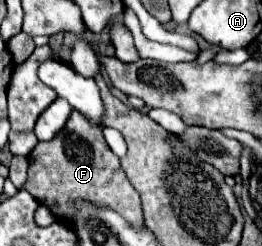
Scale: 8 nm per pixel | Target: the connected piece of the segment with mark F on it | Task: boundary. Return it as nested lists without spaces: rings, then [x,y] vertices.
[[[75,109],[71,111],[69,121],[61,129],[61,133],[57,133],[57,137],[53,137],[51,141],[39,141],[29,153],[29,177],[23,189],[27,189],[41,205],[49,207],[53,215],[61,217],[59,221],[63,223],[71,221],[71,217],[75,215],[73,201],[81,197],[117,211],[131,225],[143,225],[139,195],[123,173],[119,157],[105,143],[101,127],[91,125]]]

